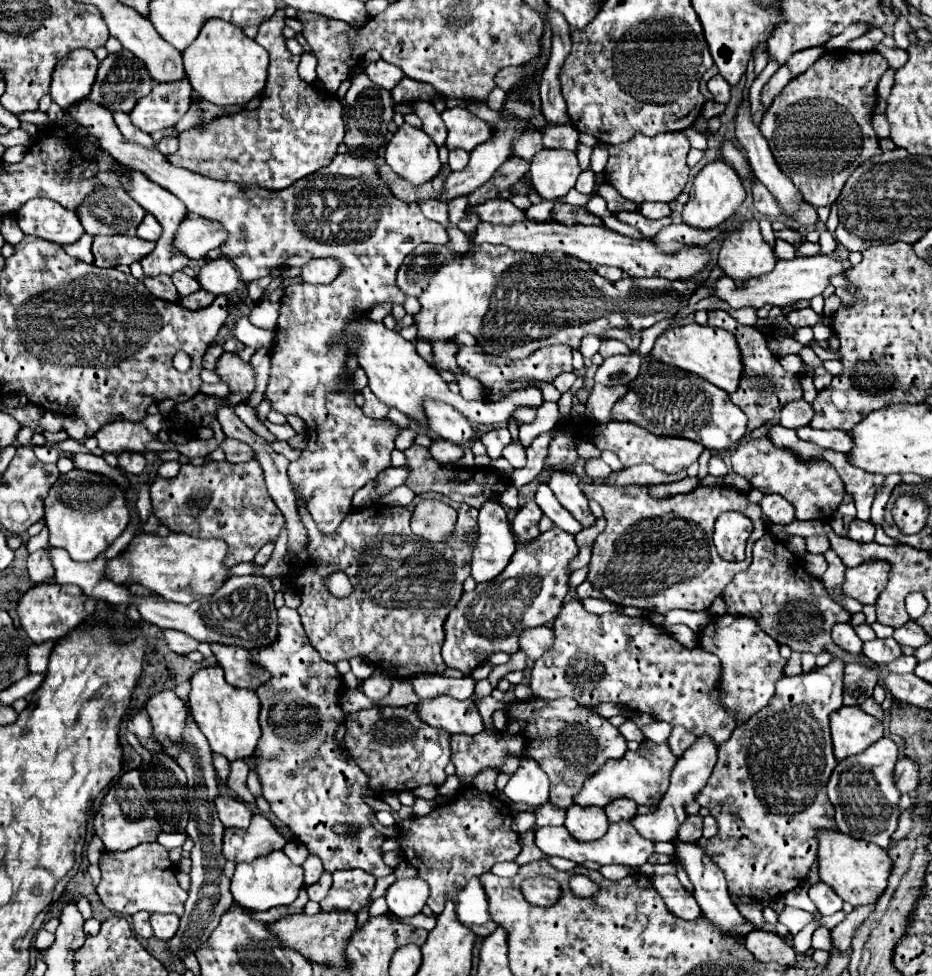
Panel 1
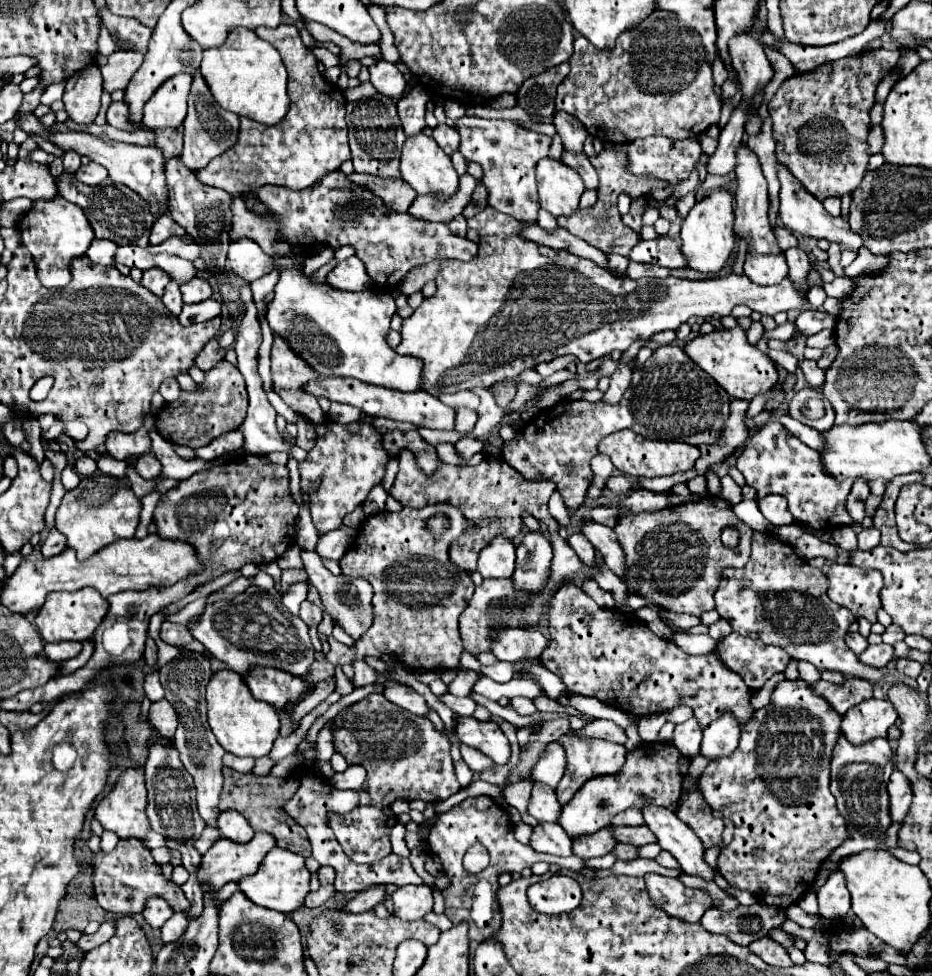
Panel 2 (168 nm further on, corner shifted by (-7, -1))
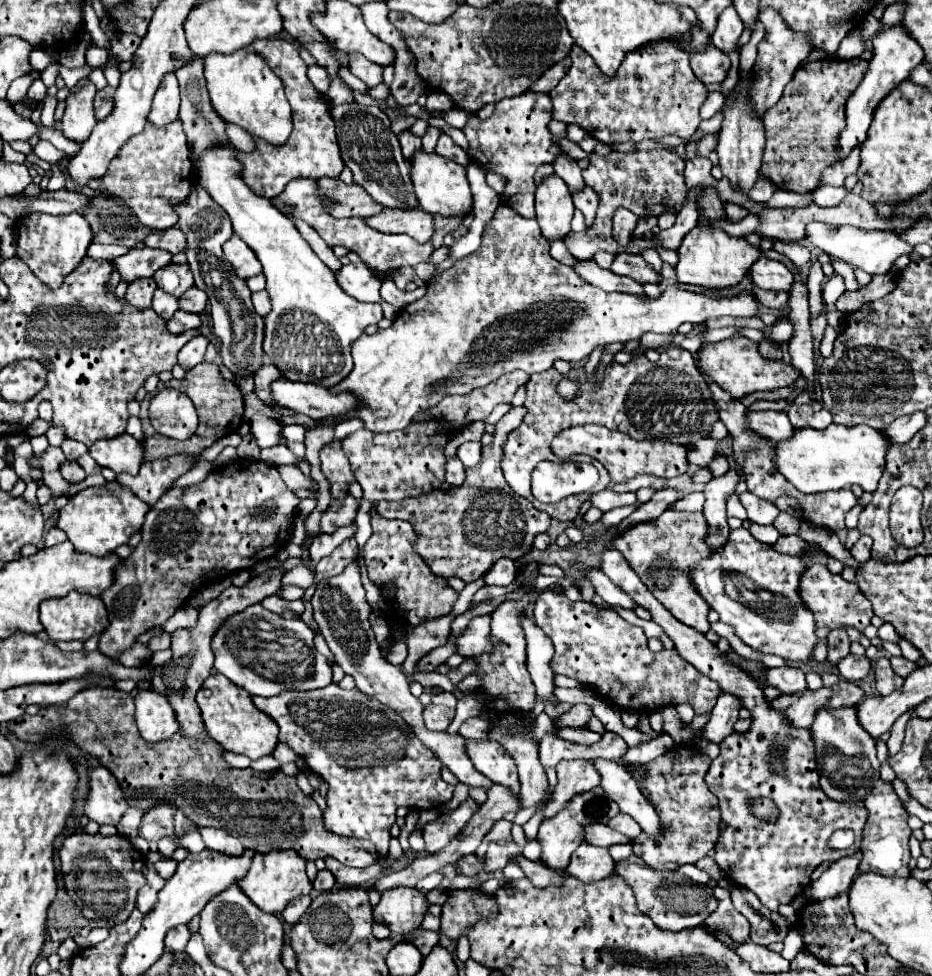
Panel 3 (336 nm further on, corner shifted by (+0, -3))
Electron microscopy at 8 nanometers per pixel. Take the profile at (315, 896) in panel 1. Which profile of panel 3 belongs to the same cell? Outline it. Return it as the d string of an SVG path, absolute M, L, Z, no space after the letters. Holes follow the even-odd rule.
M300 896L300 898L294 898L286 910L282 912L282 918L288 922L288 924L296 924L300 920L300 916L306 912L306 908L310 906L312 898L310 896Z

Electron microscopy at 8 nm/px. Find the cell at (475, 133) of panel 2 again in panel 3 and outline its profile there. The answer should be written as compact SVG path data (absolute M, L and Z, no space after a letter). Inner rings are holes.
M524 92L520 96L502 98L490 118L480 120L472 116L462 132L468 138L468 156L484 170L506 178L500 202L518 212L522 218L534 218L534 172L544 162L554 162L562 152L552 142L548 122L552 120L552 102L538 92Z

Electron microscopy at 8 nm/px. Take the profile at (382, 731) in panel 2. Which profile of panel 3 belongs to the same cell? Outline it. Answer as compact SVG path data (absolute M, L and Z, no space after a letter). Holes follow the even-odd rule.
M330 684L326 688L308 692L288 690L288 694L270 698L252 696L252 702L278 724L278 740L300 754L306 760L306 766L328 782L326 810L322 812L324 826L338 836L370 840L382 858L388 854L390 828L394 824L396 808L404 806L428 810L442 806L452 798L454 786L442 780L442 764L436 754L416 738L412 728L392 708L372 700L370 696L364 696L358 688L342 690L338 684Z

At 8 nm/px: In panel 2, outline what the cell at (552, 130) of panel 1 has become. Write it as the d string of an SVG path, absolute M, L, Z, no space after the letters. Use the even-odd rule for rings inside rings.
M563 152L563 162L567 166L571 166L583 178L583 184L585 184L587 190L597 190L599 178L597 178L595 168L591 166L591 162L589 162L589 158L585 154L569 154L569 152Z

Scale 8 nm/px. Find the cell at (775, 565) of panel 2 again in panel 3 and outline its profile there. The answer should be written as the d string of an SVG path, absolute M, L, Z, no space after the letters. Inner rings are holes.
M730 530L728 542L722 552L712 560L700 560L692 568L696 588L718 612L720 620L734 628L736 636L750 648L782 656L796 664L814 664L814 646L818 642L814 614L800 600L800 578L806 566L800 558L776 552L770 544L756 540L750 530Z

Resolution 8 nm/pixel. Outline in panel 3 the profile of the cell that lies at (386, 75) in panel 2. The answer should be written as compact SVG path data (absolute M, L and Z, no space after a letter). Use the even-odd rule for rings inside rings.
M352 52L350 54L350 72L354 76L358 76L364 84L368 86L376 86L376 84L382 84L382 66L376 64L376 62L370 62L368 58Z

